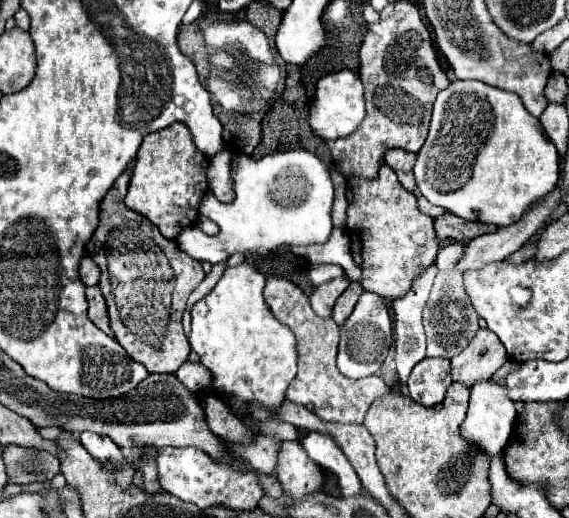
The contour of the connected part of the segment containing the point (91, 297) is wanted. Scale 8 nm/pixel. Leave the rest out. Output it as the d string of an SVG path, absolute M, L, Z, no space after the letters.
M98 286L86 288L86 300L88 300L88 316L90 320L108 336L112 336L112 330L108 326L108 312L106 312L106 302Z

